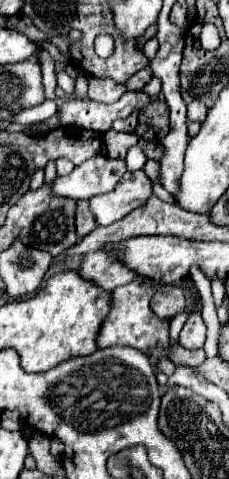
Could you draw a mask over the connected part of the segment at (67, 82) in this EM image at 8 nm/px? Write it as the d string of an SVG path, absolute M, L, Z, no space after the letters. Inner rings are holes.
M55 62L57 84L66 94L72 95L75 87L75 80L67 74L65 67L66 65L62 62Z

